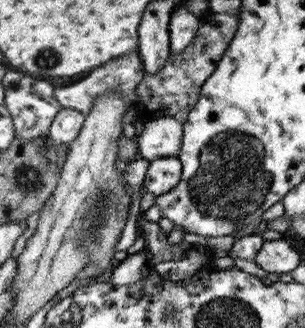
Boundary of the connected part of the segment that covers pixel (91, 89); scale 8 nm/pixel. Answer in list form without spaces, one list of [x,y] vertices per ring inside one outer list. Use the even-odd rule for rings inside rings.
[[[138,51],[128,53],[128,55],[129,57],[119,57],[117,61],[109,61],[107,67],[103,65],[103,67],[95,68],[90,74],[75,83],[55,88],[54,96],[57,102],[61,103],[62,108],[75,109],[85,116],[90,112],[95,99],[106,91],[120,93],[125,102],[136,103],[138,99],[136,89],[145,75],[144,65]]]

